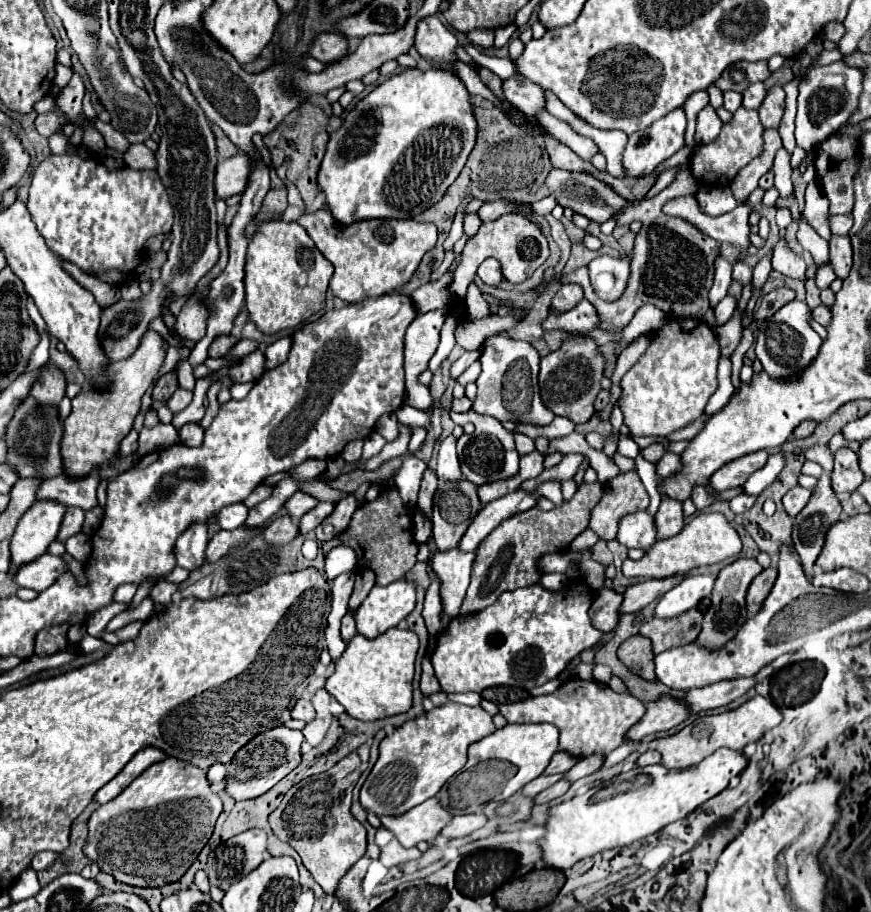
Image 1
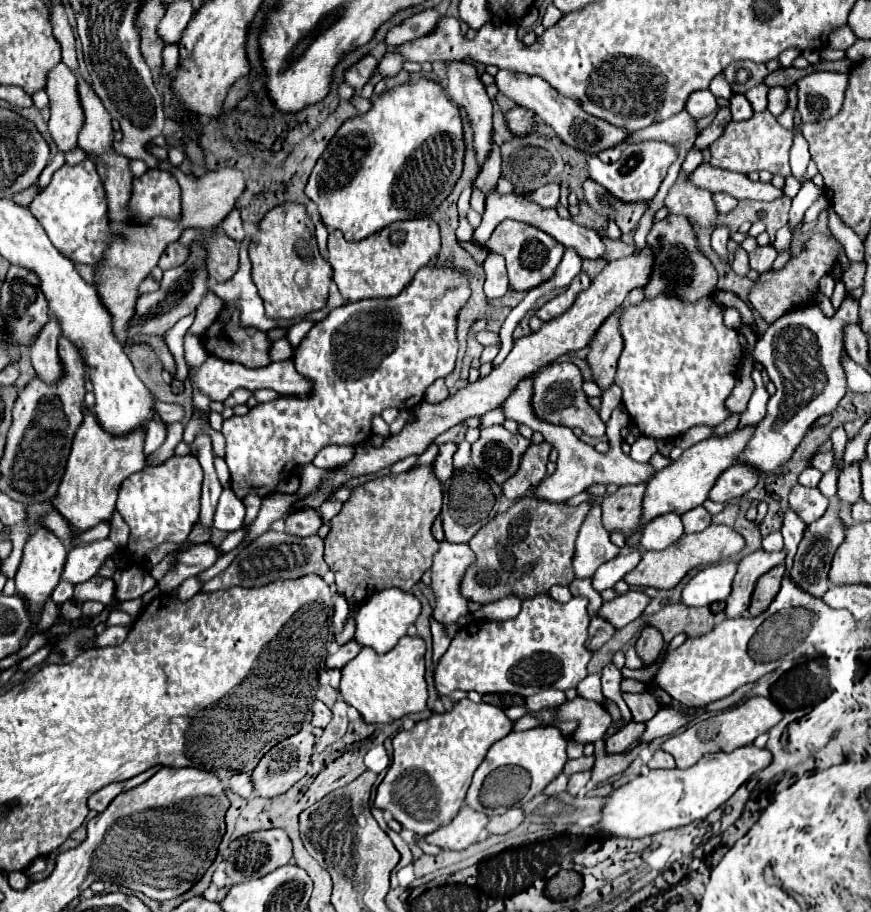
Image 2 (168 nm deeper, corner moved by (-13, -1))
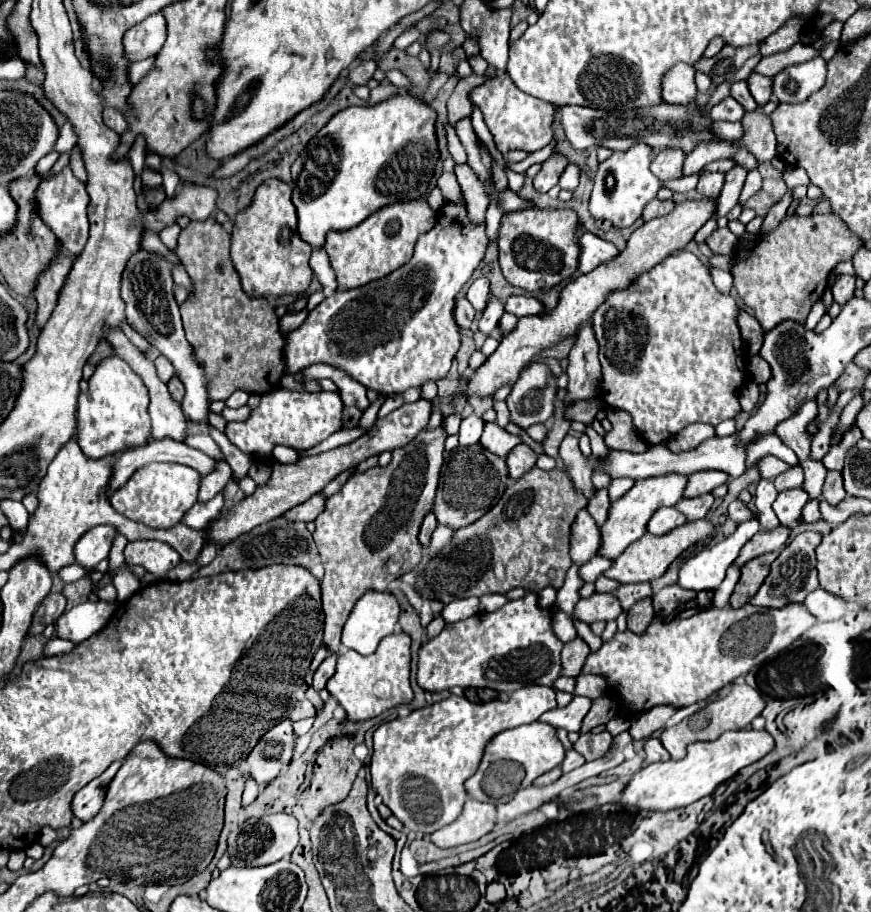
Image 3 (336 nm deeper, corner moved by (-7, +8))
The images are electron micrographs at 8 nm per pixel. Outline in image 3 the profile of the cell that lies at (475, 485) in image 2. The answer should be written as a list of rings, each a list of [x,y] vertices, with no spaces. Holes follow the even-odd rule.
[[[482,444],[466,448],[458,446],[446,456],[446,462],[442,466],[440,486],[434,500],[434,514],[440,524],[458,530],[482,518],[500,500],[500,496],[506,490],[506,484],[508,484],[508,466],[504,458],[490,454],[486,448],[482,448]]]

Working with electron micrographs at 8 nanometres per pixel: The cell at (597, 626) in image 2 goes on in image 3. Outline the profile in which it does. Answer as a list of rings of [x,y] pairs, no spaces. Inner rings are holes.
[[[576,638],[574,642],[568,642],[562,648],[562,676],[576,678],[584,666],[586,654],[590,652],[588,644],[582,638]]]

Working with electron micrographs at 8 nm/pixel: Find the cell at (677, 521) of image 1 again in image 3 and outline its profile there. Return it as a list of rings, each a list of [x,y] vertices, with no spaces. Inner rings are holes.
[[[704,494],[698,498],[690,498],[690,500],[682,500],[676,504],[676,508],[688,516],[688,520],[698,520],[698,518],[706,518],[708,510],[714,502],[712,494]]]

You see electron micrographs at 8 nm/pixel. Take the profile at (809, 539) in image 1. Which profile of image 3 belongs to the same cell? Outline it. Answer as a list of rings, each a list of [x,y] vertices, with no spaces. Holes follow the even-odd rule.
[[[818,532],[798,534],[780,552],[780,556],[772,562],[772,570],[770,570],[768,578],[764,580],[760,590],[754,594],[750,604],[760,606],[760,608],[782,608],[782,606],[788,606],[788,604],[794,604],[794,602],[802,604],[804,598],[820,586],[818,584],[818,572],[816,572],[816,554],[814,554],[820,540],[822,540],[822,534],[818,534]]]

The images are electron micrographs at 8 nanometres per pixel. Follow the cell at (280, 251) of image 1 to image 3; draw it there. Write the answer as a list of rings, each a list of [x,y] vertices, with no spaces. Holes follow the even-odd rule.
[[[270,178],[258,186],[252,204],[236,214],[230,234],[230,258],[244,292],[250,296],[278,298],[282,294],[302,294],[312,280],[312,268],[308,264],[312,248],[296,232],[296,208],[290,196],[292,190],[286,182]]]

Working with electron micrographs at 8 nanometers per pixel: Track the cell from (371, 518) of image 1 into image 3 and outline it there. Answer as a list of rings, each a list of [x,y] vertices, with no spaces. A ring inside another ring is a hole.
[[[440,424],[436,430],[422,430],[406,448],[396,448],[392,462],[386,468],[370,468],[354,474],[334,496],[328,498],[326,510],[316,518],[314,542],[324,564],[322,608],[324,608],[324,638],[322,644],[330,654],[340,652],[342,626],[362,594],[368,590],[384,592],[398,576],[412,572],[422,560],[418,530],[424,516],[432,510],[438,488],[440,468],[444,462],[446,430]]]

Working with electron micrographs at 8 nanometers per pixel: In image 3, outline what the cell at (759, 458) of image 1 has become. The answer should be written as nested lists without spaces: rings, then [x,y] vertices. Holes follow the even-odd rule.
[[[704,470],[704,472],[694,472],[688,476],[686,482],[686,490],[684,490],[684,498],[696,498],[702,494],[712,492],[716,486],[724,484],[728,480],[726,474],[722,472],[714,472],[714,470]]]

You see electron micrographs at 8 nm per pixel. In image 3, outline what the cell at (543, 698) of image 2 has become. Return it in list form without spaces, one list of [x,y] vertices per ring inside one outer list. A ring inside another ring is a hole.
[[[526,686],[510,694],[510,700],[490,700],[484,704],[472,704],[464,696],[450,696],[442,702],[432,706],[424,706],[414,710],[406,718],[396,718],[392,722],[382,724],[374,732],[374,746],[372,746],[372,760],[370,760],[370,774],[372,774],[372,788],[376,794],[382,796],[382,802],[392,810],[392,814],[410,830],[432,834],[438,828],[448,826],[454,822],[468,800],[464,782],[478,770],[480,760],[484,756],[486,744],[500,732],[508,728],[516,728],[522,724],[530,724],[538,720],[544,712],[556,708],[556,692],[548,686]]]

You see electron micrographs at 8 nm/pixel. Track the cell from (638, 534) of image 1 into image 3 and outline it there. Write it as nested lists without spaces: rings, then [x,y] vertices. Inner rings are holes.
[[[660,508],[654,512],[654,516],[648,522],[648,532],[654,536],[662,536],[670,532],[676,526],[682,526],[686,522],[686,516],[680,514],[676,508]]]

